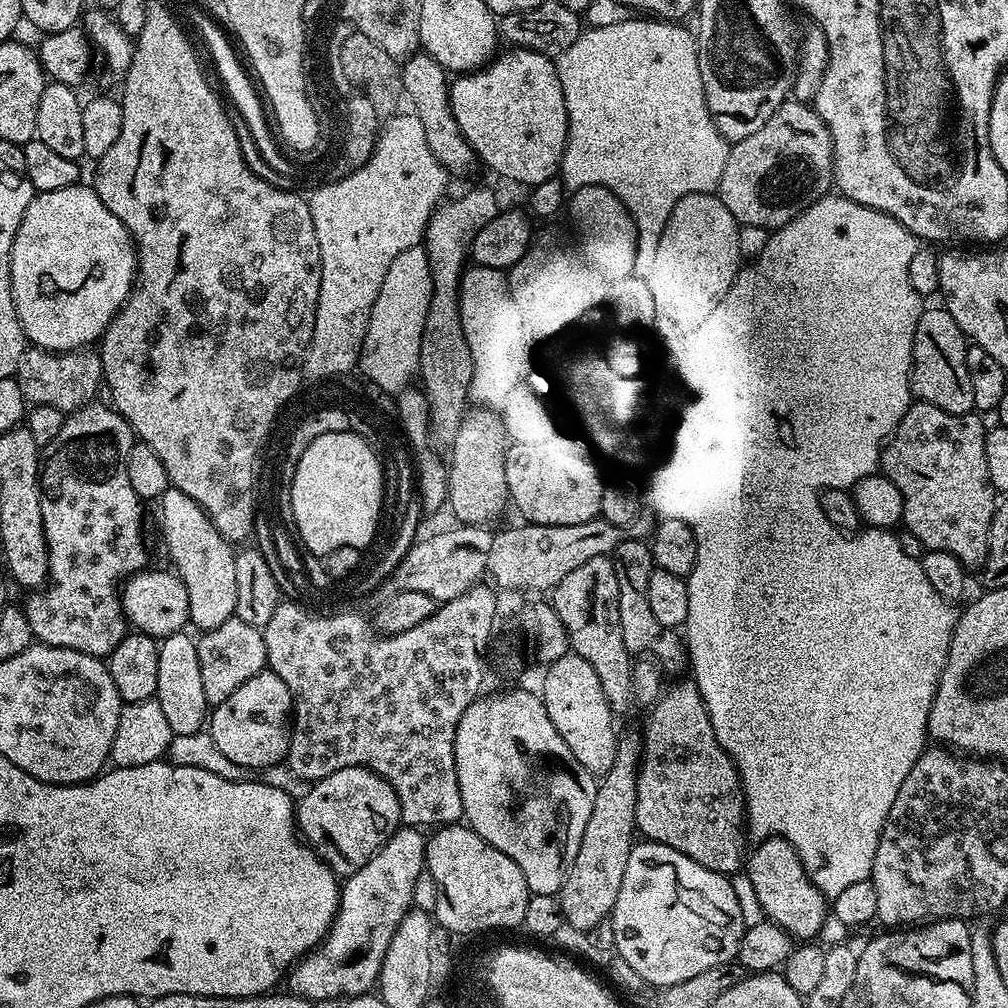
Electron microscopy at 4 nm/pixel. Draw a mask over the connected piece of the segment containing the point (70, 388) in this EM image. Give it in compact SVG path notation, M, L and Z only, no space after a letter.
M35 346L25 347L14 377L29 405L58 406L58 410L66 414L89 403L99 388L101 391L103 378L99 351L47 352L45 348Z

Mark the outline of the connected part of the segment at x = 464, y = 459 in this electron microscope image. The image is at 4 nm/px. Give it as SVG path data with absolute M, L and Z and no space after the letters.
M472 406L464 412L458 426L458 434L454 434L454 442L450 445L452 452L446 460L446 475L448 477L447 507L457 516L464 526L488 526L491 520L496 520L509 507L508 487L506 486L506 470L504 469L504 453L508 451L510 441L504 433L504 424L500 420L499 411L488 406Z

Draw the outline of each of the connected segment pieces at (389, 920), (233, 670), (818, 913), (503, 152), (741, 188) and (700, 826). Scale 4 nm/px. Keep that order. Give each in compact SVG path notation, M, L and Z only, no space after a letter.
M416 826L397 828L354 875L343 881L340 905L327 936L292 965L286 976L287 991L319 1002L363 996L377 987L390 938L394 938L398 922L413 907L416 883L426 872L428 845L425 833L420 832Z
M238 619L222 620L203 633L196 640L198 667L202 670L202 687L206 702L210 706L224 706L229 703L238 690L250 678L265 671L268 659L264 645L263 631Z
M780 836L761 841L746 862L746 873L756 889L765 915L798 940L812 940L828 919L827 897L814 886L802 866L800 855L788 840Z
M515 46L507 50L509 52L501 51L484 67L457 75L448 89L448 102L452 105L452 113L466 142L470 142L481 165L484 163L490 171L516 184L535 186L557 175L560 160L564 156L568 137L566 98L562 94L562 82L558 82L558 70L553 57Z
M789 99L778 110L774 110L766 122L762 122L762 127L754 130L750 138L737 140L729 147L718 195L726 210L730 210L730 214L734 214L741 225L775 230L807 210L814 201L829 195L834 184L833 170L832 139L822 118L816 113L815 107Z
M685 678L651 705L642 731L636 831L644 840L670 846L706 870L735 874L746 860L746 809L740 771L714 734L695 680Z

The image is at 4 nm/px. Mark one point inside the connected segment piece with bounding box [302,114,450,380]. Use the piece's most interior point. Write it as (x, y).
(362, 222)

